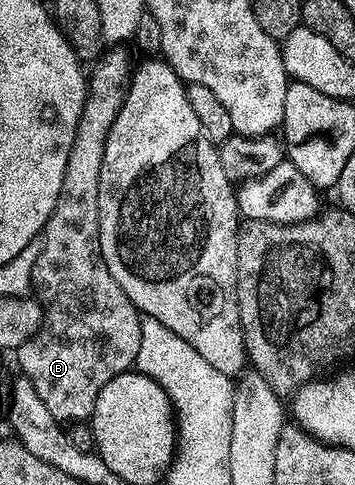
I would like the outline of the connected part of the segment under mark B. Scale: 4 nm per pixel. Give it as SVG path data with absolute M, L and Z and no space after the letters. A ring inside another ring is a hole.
M123 48L106 51L94 63L94 70L90 71L87 102L65 168L65 182L61 182L57 206L42 230L41 254L37 254L37 262L33 266L31 287L39 303L43 305L43 325L38 334L17 349L18 371L27 376L29 382L33 382L33 390L41 398L41 402L45 402L45 410L49 410L56 421L67 426L90 421L93 406L97 406L97 394L101 394L101 389L113 382L117 374L128 371L135 363L137 350L141 350L141 313L133 306L133 302L129 302L125 290L117 286L113 274L109 274L99 241L99 179L105 142L116 114L123 105L133 71L125 51L127 50Z

